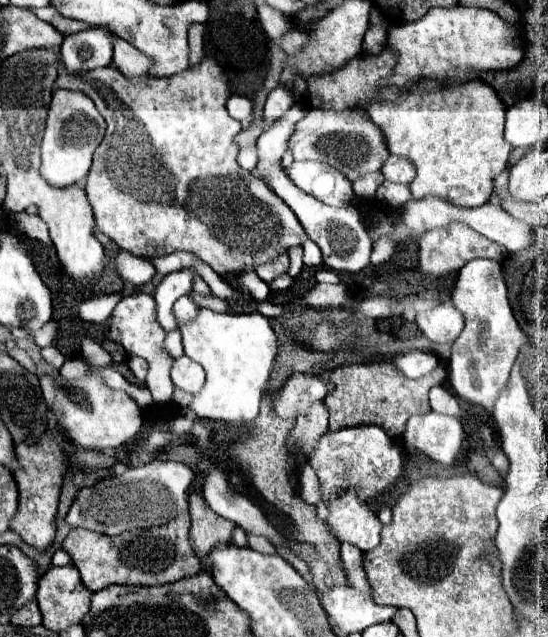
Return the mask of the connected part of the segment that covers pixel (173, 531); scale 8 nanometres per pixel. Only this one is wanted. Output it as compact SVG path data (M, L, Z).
M188 511L178 513L172 521L152 529L134 529L120 535L100 535L90 529L70 529L62 543L62 549L70 555L74 567L80 571L84 587L92 593L102 591L110 585L166 585L192 577L202 571L200 561L188 541L190 515Z

